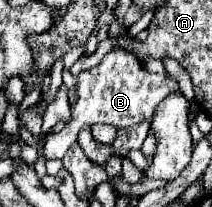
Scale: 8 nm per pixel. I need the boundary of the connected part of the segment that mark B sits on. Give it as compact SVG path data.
M117 47L117 49L109 51L97 67L79 73L77 93L79 93L79 99L73 105L71 121L59 133L47 137L49 139L45 143L47 159L63 159L67 149L77 141L77 133L81 129L93 127L97 123L109 123L115 129L121 129L121 127L129 127L129 125L135 125L141 121L151 121L157 105L167 95L181 93L181 91L179 91L177 81L171 75L157 75L157 73L145 71L141 61L133 53Z

